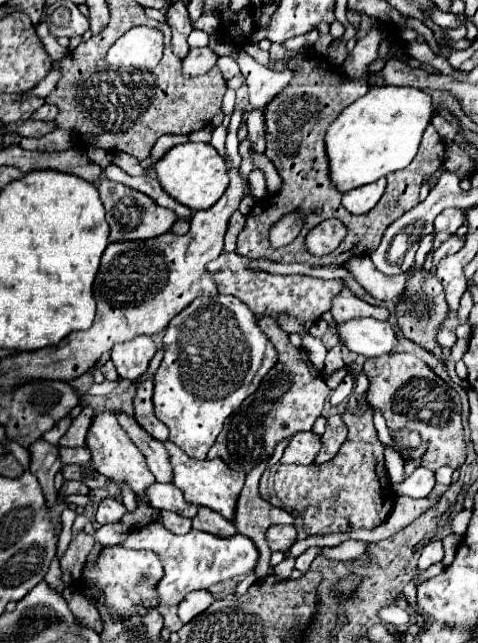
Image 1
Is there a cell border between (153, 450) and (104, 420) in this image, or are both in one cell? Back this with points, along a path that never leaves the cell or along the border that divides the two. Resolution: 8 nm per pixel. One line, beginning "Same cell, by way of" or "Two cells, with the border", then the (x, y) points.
Two cells, with the border (116, 414), (119, 425), (125, 430), (129, 439), (141, 450), (144, 460), (146, 460), (148, 468), (156, 480)

